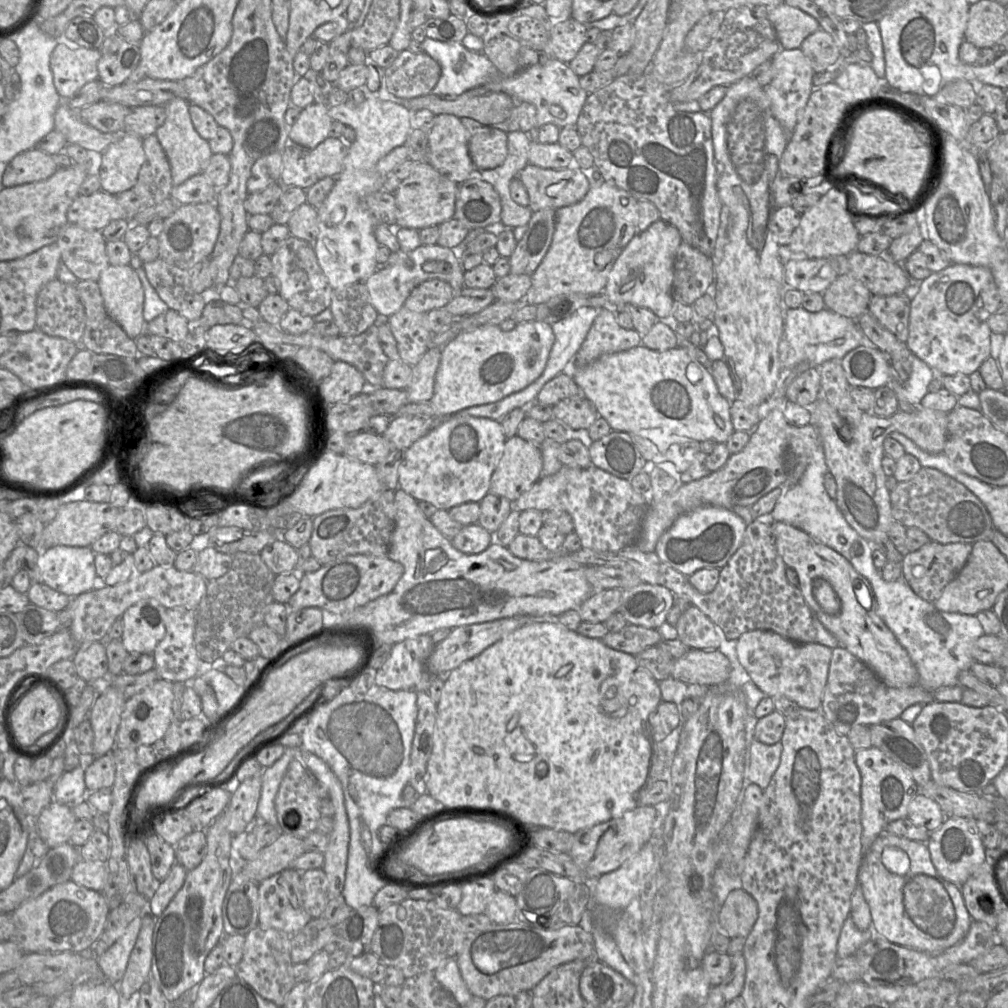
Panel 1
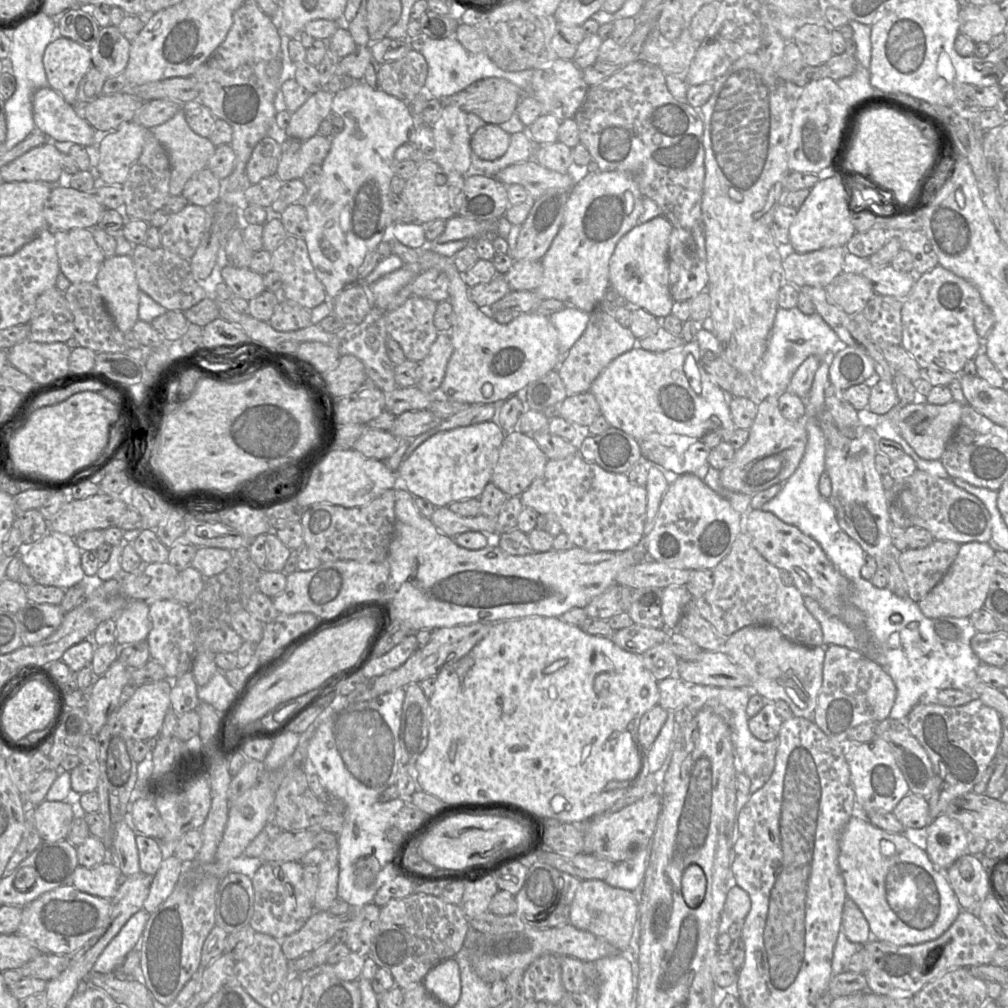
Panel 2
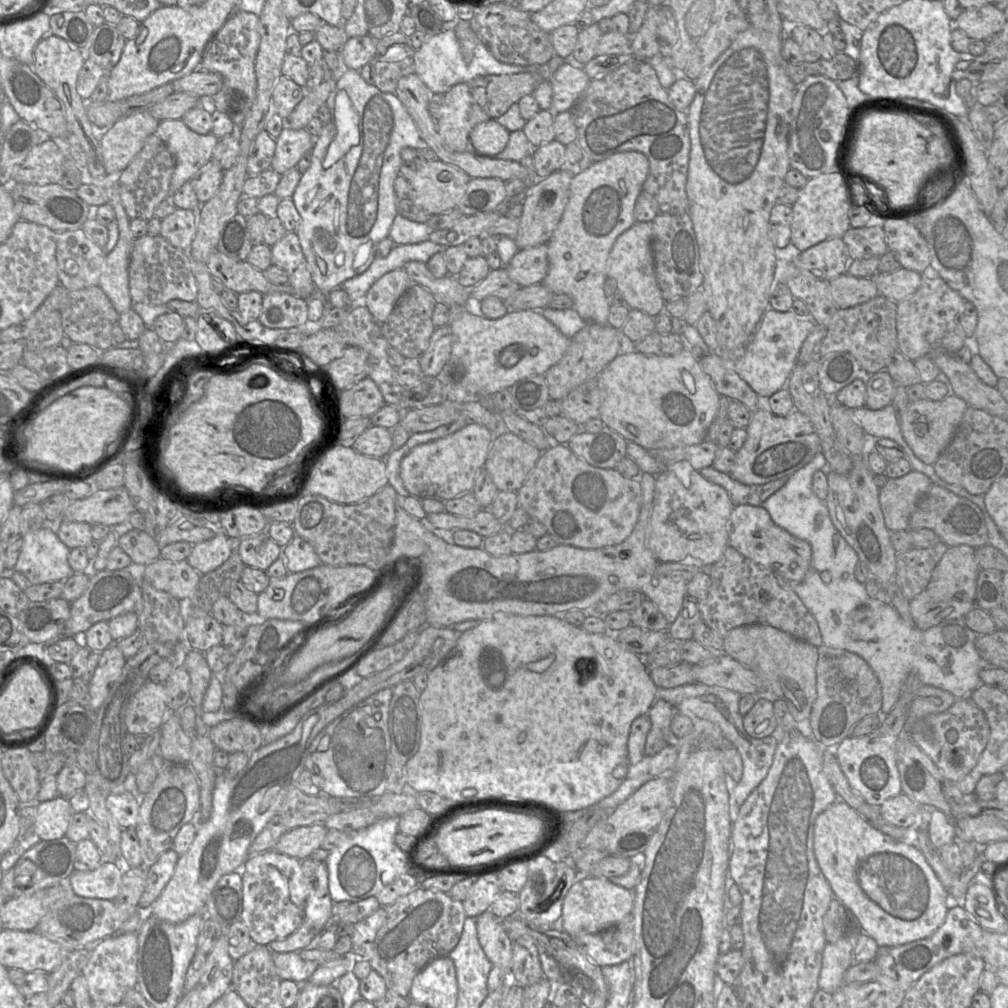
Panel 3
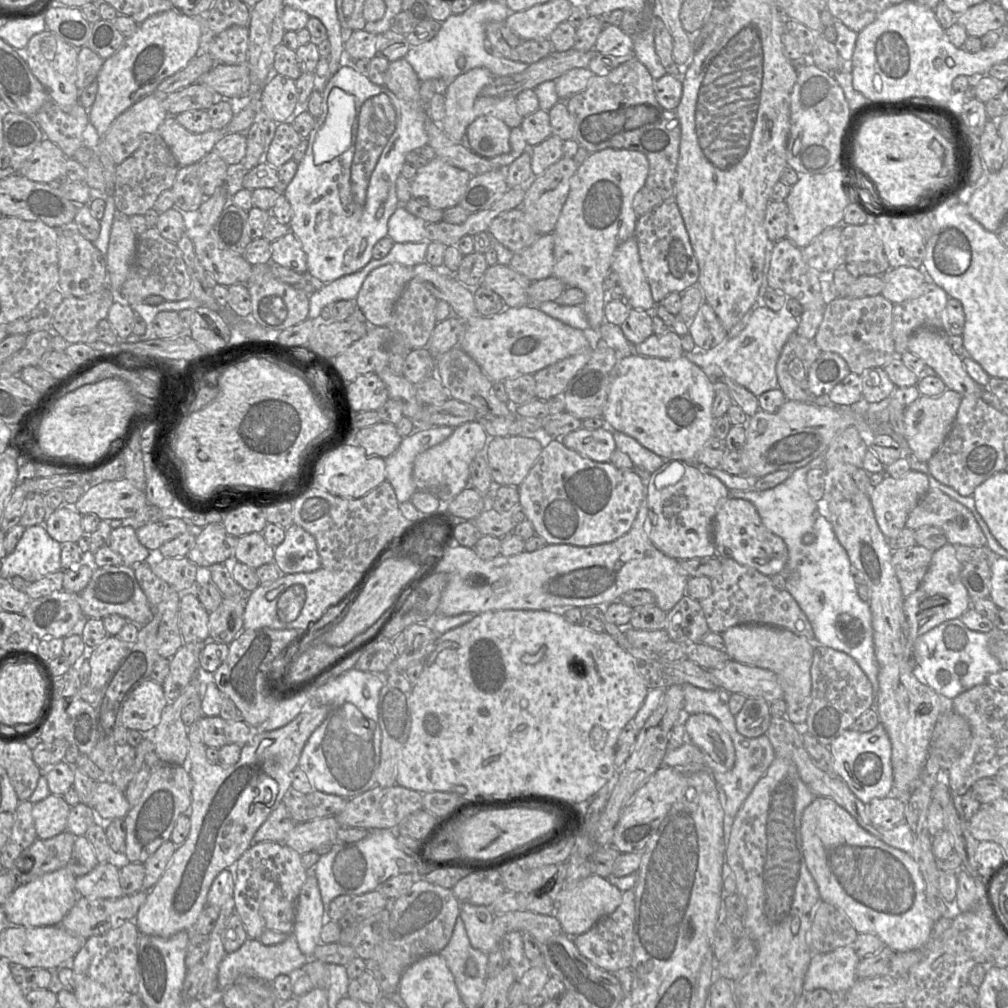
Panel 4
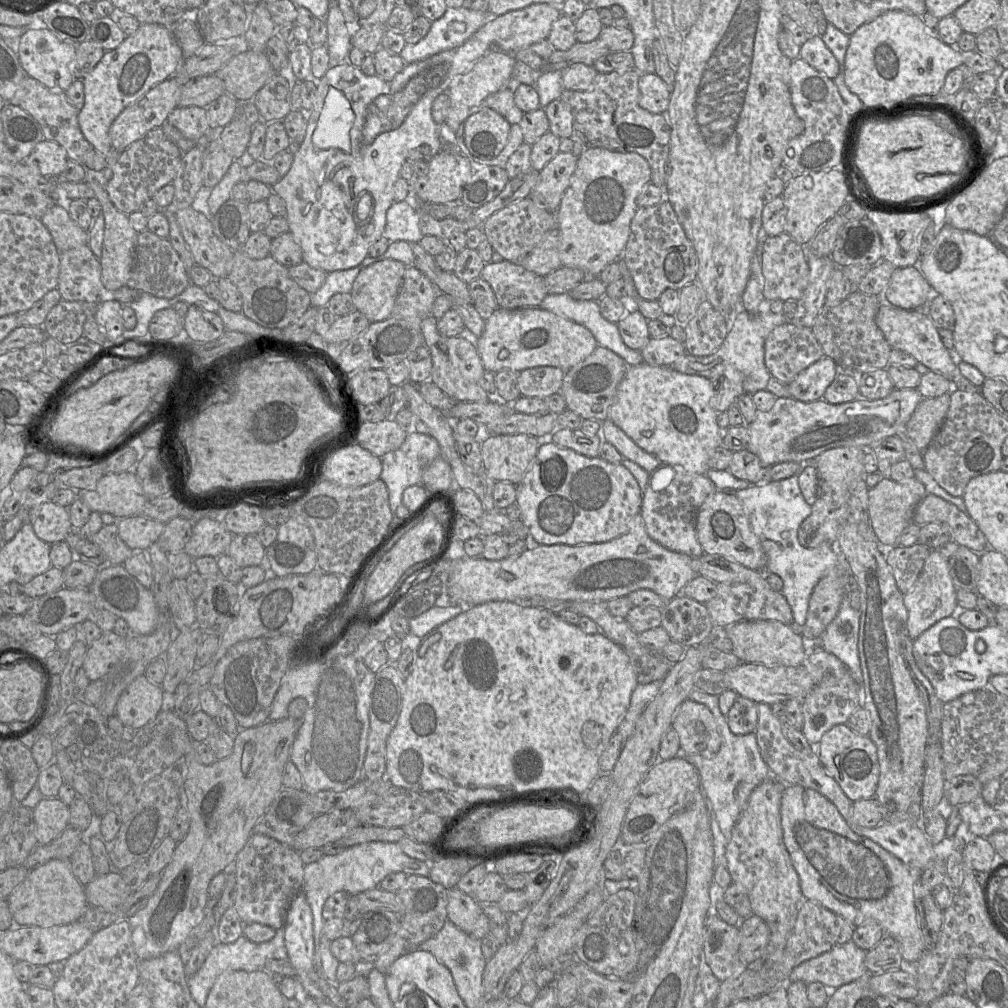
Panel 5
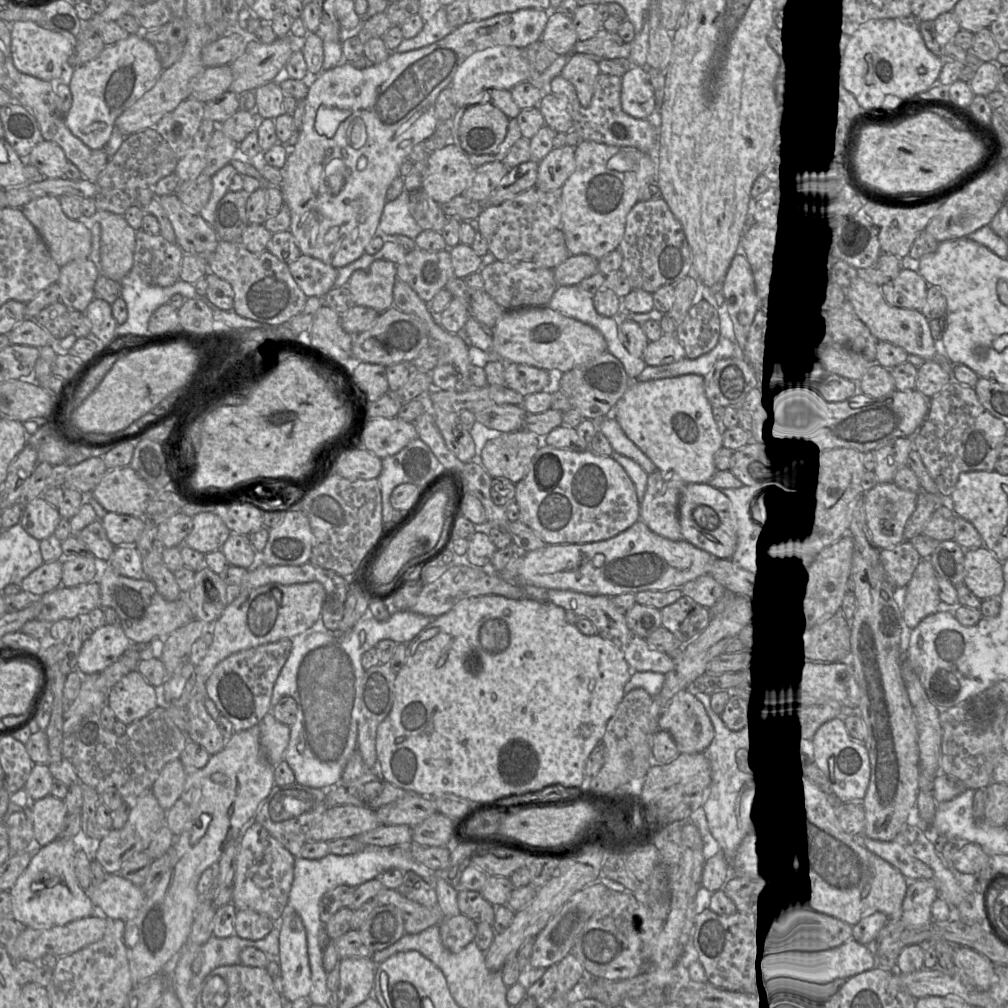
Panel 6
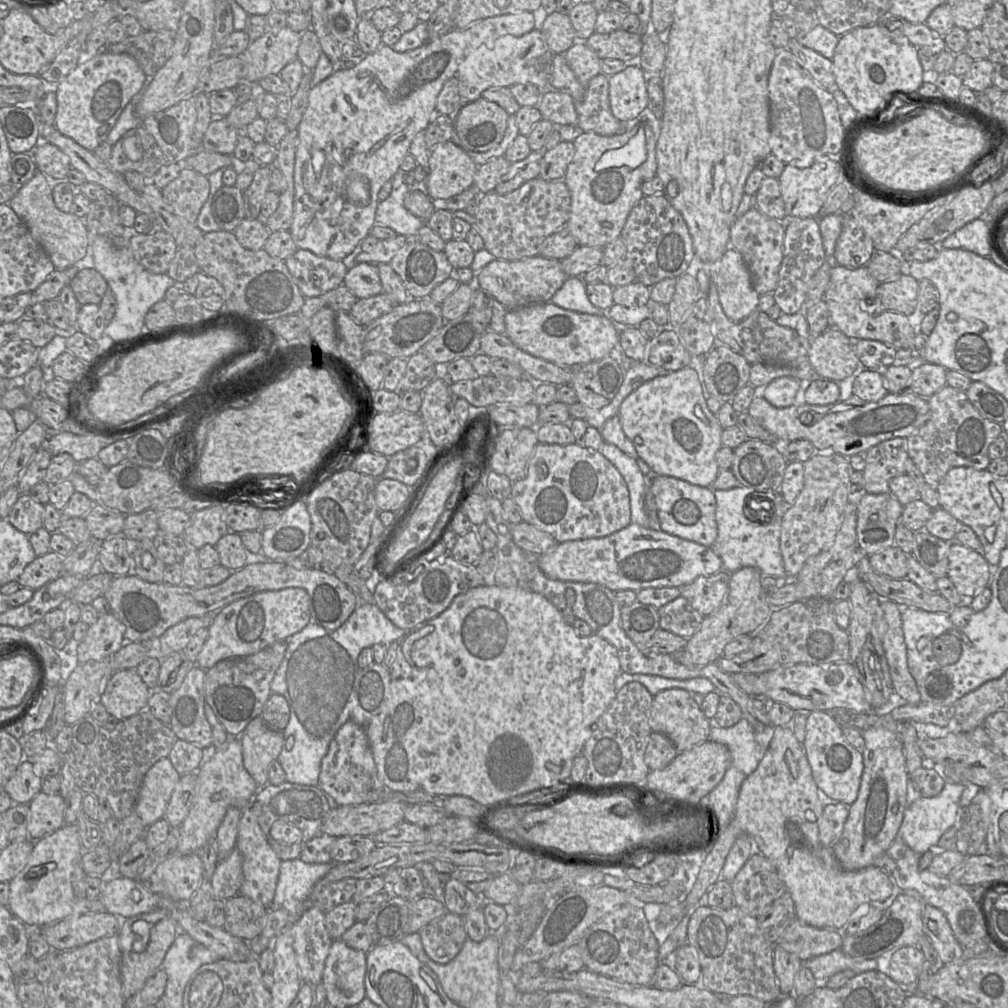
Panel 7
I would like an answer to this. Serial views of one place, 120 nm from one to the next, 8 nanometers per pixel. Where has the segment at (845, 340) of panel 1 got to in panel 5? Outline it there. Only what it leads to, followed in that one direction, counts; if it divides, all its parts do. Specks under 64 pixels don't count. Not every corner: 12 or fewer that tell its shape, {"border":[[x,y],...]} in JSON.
{"border":[[783,313],[737,314],[716,352],[685,353],[671,367],[711,380],[742,374],[744,393],[765,390],[765,340]]}

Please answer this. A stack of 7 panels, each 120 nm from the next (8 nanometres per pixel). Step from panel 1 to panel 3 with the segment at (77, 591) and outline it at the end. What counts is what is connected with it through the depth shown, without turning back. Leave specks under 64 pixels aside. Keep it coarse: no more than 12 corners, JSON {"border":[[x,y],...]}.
{"border":[[50,528],[24,536],[14,570],[31,585],[74,574],[70,550]]}

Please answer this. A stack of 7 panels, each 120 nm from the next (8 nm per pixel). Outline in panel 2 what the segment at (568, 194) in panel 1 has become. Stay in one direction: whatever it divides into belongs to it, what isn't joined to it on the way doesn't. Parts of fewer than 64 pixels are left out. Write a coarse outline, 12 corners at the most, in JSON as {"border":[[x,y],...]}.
{"border":[[534,159],[507,166],[495,177],[522,185],[531,200],[549,190],[570,192],[571,174]]}

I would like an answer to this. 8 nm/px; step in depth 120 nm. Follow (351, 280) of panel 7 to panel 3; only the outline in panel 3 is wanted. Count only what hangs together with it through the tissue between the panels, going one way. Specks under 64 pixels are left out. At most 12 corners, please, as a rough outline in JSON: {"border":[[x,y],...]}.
{"border":[[404,268],[381,276],[364,304],[379,323],[412,284]]}

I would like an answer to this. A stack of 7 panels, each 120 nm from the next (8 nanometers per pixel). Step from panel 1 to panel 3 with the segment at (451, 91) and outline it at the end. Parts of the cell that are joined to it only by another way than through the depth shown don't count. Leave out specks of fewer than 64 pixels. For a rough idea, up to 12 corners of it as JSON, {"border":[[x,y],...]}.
{"border":[[452,26],[428,37],[412,55],[432,94],[485,75],[539,66],[499,62],[483,42],[463,60]]}

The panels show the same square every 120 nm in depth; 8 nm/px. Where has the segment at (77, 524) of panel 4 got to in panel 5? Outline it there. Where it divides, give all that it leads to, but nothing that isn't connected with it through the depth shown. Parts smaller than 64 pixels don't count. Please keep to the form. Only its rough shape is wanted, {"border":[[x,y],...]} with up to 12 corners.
{"border":[[52,501],[31,524],[49,544],[65,541],[72,528],[68,508]]}

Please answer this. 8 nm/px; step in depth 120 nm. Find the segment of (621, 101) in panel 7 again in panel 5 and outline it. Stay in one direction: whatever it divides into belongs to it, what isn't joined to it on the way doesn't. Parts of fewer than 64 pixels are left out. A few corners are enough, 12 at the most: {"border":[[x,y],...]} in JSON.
{"border":[[655,73],[639,78],[639,105],[666,113],[671,88]]}

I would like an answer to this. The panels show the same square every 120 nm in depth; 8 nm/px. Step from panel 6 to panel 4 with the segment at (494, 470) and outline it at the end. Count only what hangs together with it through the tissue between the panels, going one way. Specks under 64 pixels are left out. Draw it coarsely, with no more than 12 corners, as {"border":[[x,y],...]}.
{"border":[[494,437],[486,450],[495,486],[518,487],[542,446]]}

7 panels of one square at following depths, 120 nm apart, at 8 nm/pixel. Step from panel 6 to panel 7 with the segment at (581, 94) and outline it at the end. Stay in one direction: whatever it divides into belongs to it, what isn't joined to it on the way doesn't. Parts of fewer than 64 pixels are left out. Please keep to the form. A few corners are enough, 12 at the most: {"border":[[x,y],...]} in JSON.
{"border":[[576,41],[565,58],[581,85],[601,73],[601,59]]}

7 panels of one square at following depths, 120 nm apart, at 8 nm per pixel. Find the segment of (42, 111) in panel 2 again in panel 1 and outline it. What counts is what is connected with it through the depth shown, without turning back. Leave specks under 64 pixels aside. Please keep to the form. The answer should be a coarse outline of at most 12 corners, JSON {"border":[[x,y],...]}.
{"border":[[64,100],[54,130],[68,144],[103,153],[120,135],[87,124]]}

